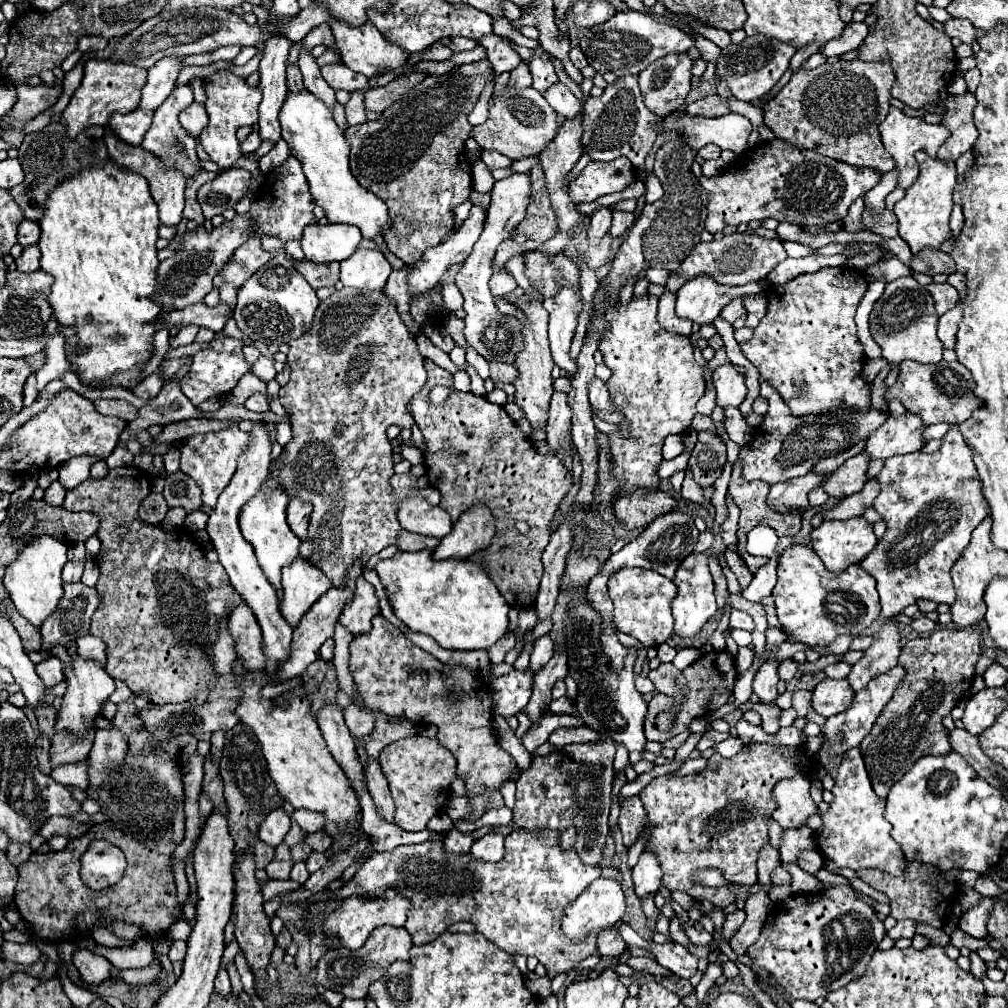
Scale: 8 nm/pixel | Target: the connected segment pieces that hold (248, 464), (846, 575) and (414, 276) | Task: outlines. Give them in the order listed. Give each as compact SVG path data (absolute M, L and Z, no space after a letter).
M254 421L254 427L250 431L250 443L246 447L246 453L240 455L238 459L238 469L230 481L230 485L222 491L210 519L208 519L208 535L210 541L220 557L220 565L226 569L232 587L240 593L240 597L246 601L246 605L252 609L252 613L256 615L260 627L262 627L262 635L264 635L264 649L266 649L266 657L268 657L268 665L266 665L266 673L270 677L274 677L276 667L288 657L290 653L290 641L292 641L292 627L284 621L282 613L278 611L278 597L274 593L274 587L266 581L266 577L262 577L262 569L258 569L258 561L254 557L254 551L250 549L250 543L242 537L240 527L238 527L238 515L242 511L242 507L260 491L262 483L266 481L268 473L270 473L270 451L272 451L272 441L270 441L270 431L266 429L266 421Z
M792 545L782 553L772 597L784 631L808 647L828 645L838 635L862 635L880 615L874 579L860 565L832 573L808 545Z
M474 205L474 207L470 209L470 215L468 215L468 219L464 221L464 225L462 225L460 231L452 233L444 243L440 243L440 245L436 245L436 247L428 249L428 251L422 255L420 261L416 261L414 265L410 265L410 271L408 271L408 285L410 285L410 295L412 295L412 297L420 297L420 295L428 293L430 289L434 289L434 287L440 283L440 277L442 277L452 265L466 261L466 257L470 255L474 243L478 241L478 237L480 237L480 233L482 233L484 219L486 219L486 209Z

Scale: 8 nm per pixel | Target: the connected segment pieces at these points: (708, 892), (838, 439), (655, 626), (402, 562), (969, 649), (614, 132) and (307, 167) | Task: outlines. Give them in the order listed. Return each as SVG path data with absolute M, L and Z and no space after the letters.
M752 743L752 747L744 747L740 753L736 753L730 759L724 759L720 755L712 755L708 759L708 765L704 771L696 771L690 775L662 775L648 783L646 789L640 791L640 799L646 809L646 825L640 829L640 835L648 835L648 841L644 845L644 851L652 851L662 867L664 873L664 887L670 891L684 891L692 899L702 901L708 899L716 907L728 907L734 903L734 895L728 889L710 889L692 885L692 873L696 869L716 867L720 869L726 879L732 883L742 885L754 885L756 883L756 859L762 849L762 845L768 841L768 827L766 817L774 811L774 799L772 799L772 787L782 777L794 777L794 773L812 773L818 767L812 755L808 755L806 747L792 747L790 757L782 757L780 753L774 753L774 747L768 743Z
M760 383L760 395L770 401L768 413L764 415L762 425L754 431L752 441L742 445L740 449L740 463L742 463L742 477L746 481L766 481L768 485L788 481L812 471L812 467L830 455L838 455L850 449L860 439L866 439L872 431L876 431L884 421L878 409L870 405L868 413L858 413L856 409L842 409L834 413L826 413L822 417L794 417L790 409L782 403L780 395L770 387Z
M620 569L608 579L608 595L614 603L614 625L618 631L632 635L644 647L658 647L670 635L674 627L674 617L670 605L678 587L672 579L666 579L652 569Z
M398 551L394 557L378 561L376 573L386 587L396 617L402 619L410 631L432 637L444 649L458 649L458 651L488 649L508 631L510 607L506 599L502 599L502 595L498 593L494 581L490 581L486 569L482 569L480 565L474 565L466 559L434 561L430 551L416 551L416 553Z
M980 621L972 629L938 629L930 637L918 637L902 647L900 663L906 669L894 697L876 719L872 731L860 743L866 771L880 797L886 797L890 787L912 769L914 761L924 755L942 755L950 751L950 743L942 719L968 693L974 677L974 663L982 655L980 631L986 623Z
M634 75L620 77L604 89L600 97L588 97L584 101L582 117L582 147L592 161L612 161L616 157L628 157L636 169L646 169L644 159L652 149L660 133L662 117L650 113L642 101L638 81Z
M288 93L282 111L280 111L282 139L288 143L290 153L302 163L306 179L310 183L310 193L326 211L330 223L346 223L356 225L362 231L362 237L374 241L376 237L384 237L386 231L392 229L392 221L388 215L386 203L382 203L374 193L366 191L350 173L348 167L348 143L330 117L330 111L322 101L318 101L312 93Z

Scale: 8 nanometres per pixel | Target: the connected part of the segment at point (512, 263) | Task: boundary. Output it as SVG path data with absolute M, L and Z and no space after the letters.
M516 255L516 257L512 257L510 261L506 261L506 269L512 273L512 277L516 279L516 283L526 291L528 297L532 297L532 299L536 297L538 301L544 301L544 297L530 287L528 279L526 279L526 275L524 275L524 257L522 257L522 255Z

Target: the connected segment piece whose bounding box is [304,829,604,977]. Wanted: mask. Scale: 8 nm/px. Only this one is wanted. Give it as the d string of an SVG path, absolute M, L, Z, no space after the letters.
M526 829L512 831L506 837L504 855L508 857L498 863L488 863L470 857L470 853L448 853L442 841L400 845L392 851L374 853L358 867L348 883L336 891L324 889L314 893L304 907L326 899L342 901L352 895L376 899L392 889L412 901L404 927L412 935L414 945L434 941L456 921L470 921L486 939L506 953L538 957L550 977L574 969L578 961L590 955L598 955L596 941L604 929L592 931L580 941L572 941L562 931L562 915L564 909L600 877L600 867L584 865L576 849L564 851L560 847L560 833L552 829L538 829L534 833Z

